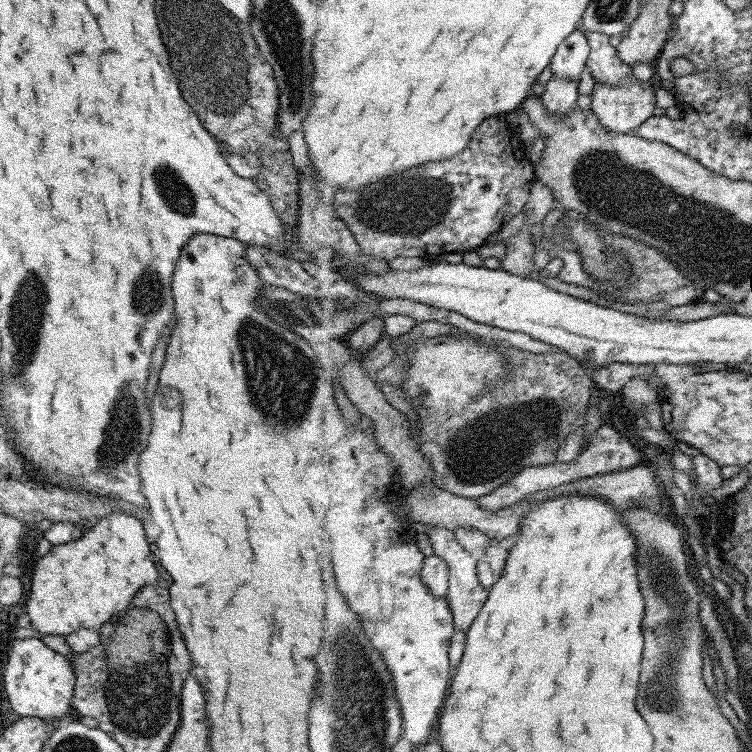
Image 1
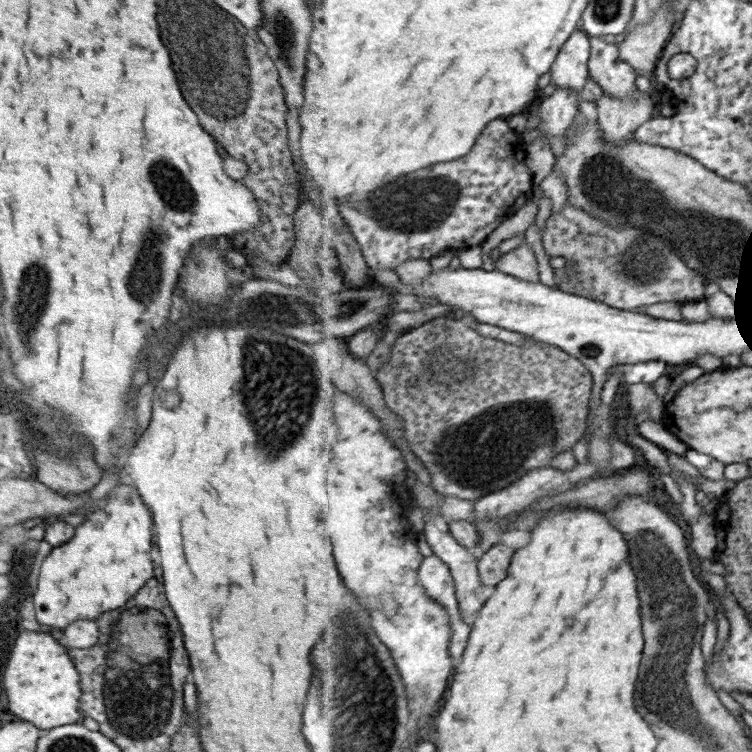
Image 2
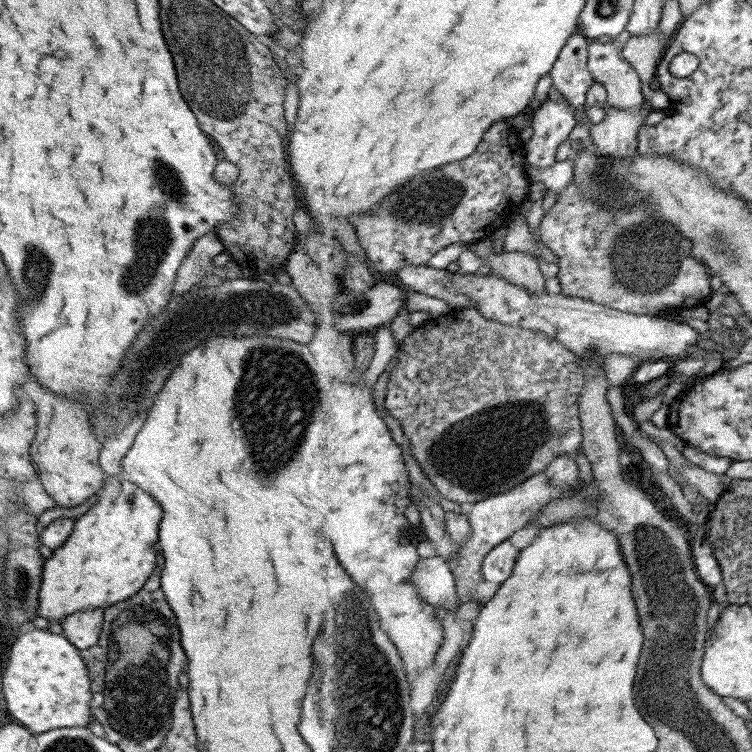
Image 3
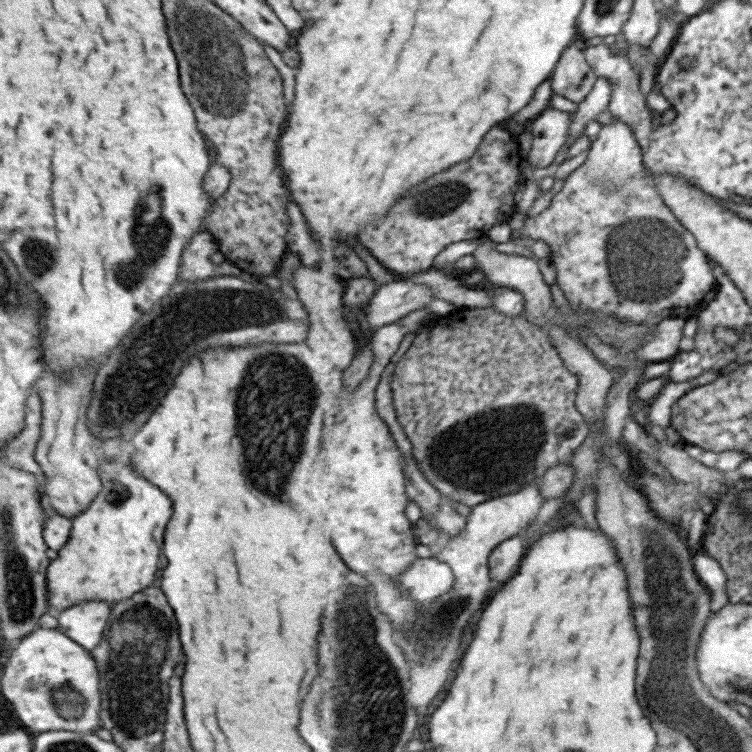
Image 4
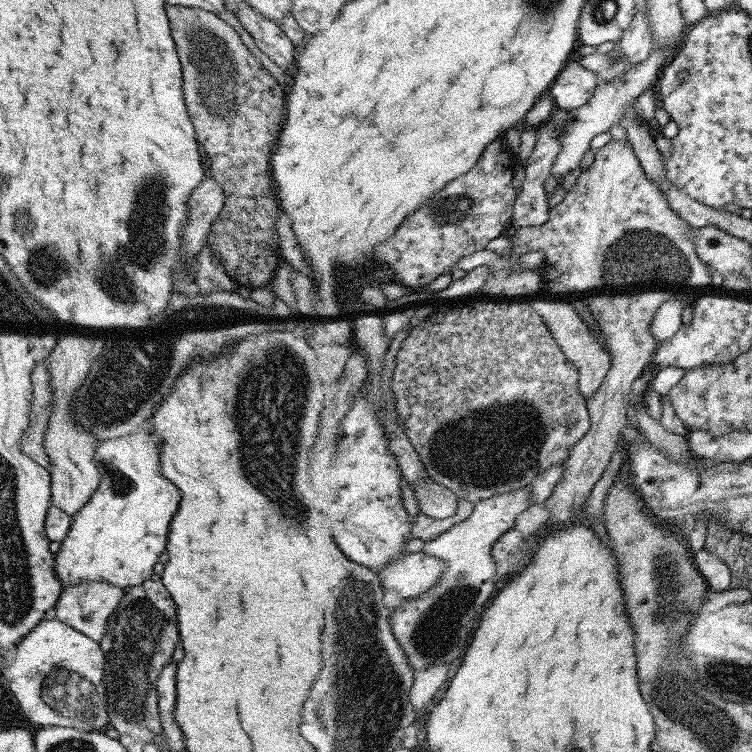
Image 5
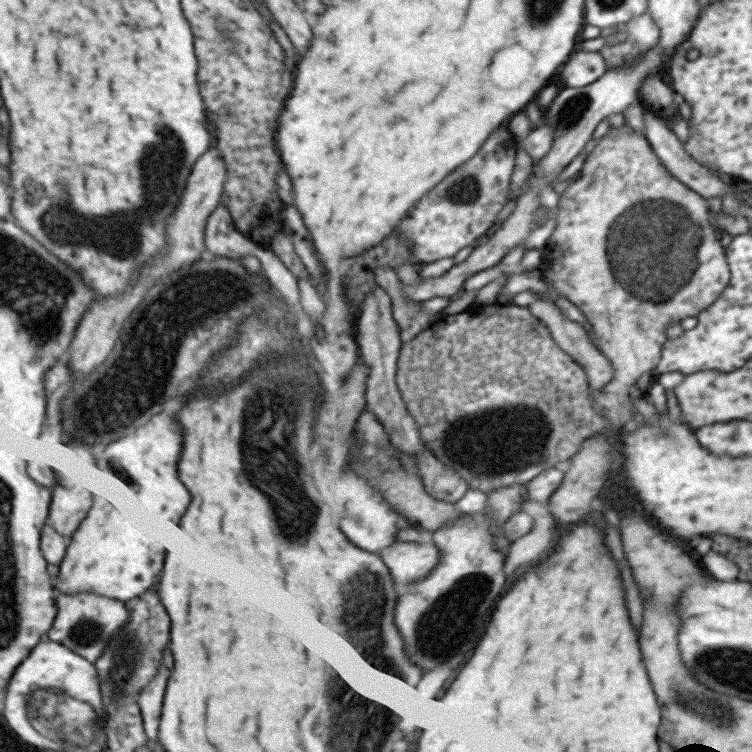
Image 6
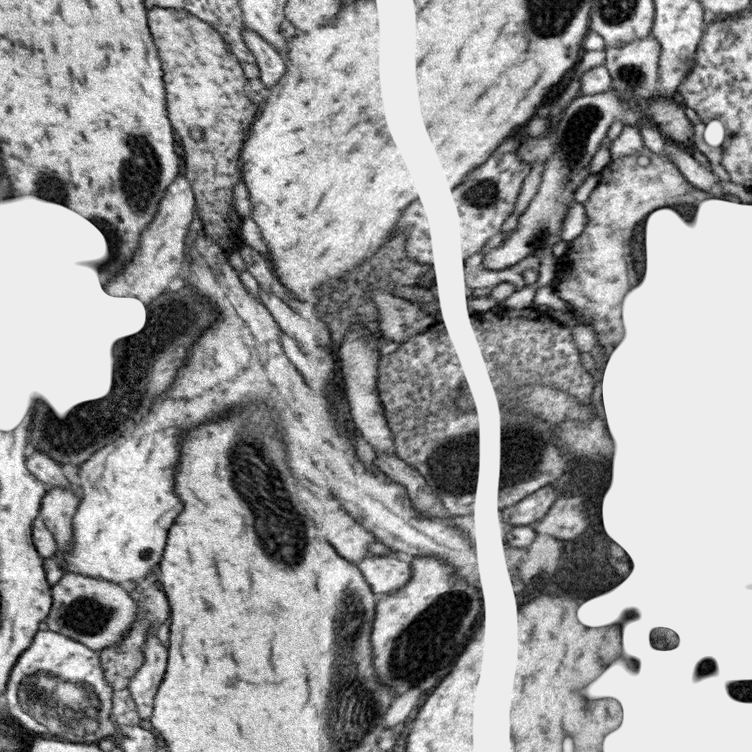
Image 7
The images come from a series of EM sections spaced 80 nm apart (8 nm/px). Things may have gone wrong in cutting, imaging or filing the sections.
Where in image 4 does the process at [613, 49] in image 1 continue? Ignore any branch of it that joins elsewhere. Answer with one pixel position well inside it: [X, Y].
[628, 103]

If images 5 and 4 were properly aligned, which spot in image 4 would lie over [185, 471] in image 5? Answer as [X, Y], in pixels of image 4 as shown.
[185, 480]

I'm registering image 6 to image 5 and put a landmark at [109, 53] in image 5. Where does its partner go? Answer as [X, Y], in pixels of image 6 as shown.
[118, 34]

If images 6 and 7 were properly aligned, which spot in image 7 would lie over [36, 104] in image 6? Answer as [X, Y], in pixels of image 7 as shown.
[15, 120]

